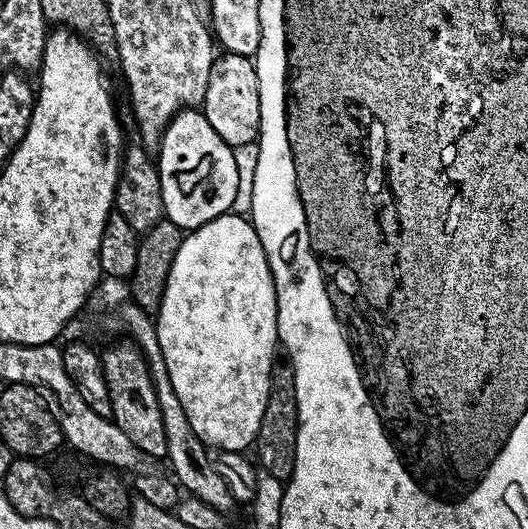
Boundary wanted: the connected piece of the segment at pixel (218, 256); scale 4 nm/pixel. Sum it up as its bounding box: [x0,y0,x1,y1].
[155,213,279,452]

